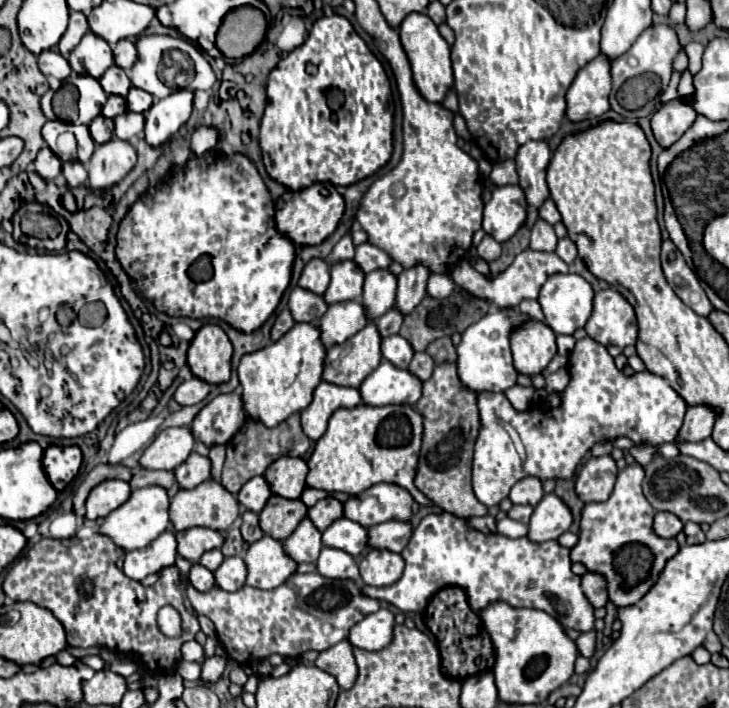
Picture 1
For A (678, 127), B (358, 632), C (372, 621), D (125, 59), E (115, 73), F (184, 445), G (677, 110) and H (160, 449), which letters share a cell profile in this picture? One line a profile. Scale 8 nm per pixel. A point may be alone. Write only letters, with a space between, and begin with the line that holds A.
A G
B C
D
E
F H

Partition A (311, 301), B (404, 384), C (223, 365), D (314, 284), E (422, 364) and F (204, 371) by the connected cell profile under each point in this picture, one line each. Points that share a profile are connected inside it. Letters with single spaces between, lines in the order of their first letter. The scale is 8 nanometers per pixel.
A
B
C F
D
E

